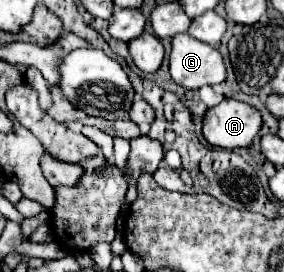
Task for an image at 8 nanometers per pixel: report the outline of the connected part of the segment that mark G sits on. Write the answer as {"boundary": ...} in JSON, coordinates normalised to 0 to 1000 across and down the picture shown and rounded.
{"boundary":[[[623,125],[609,140],[595,257],[609,294],[665,331],[694,331],[722,309],[750,316],[799,287],[792,228],[771,184],[673,140],[665,125]]]}

